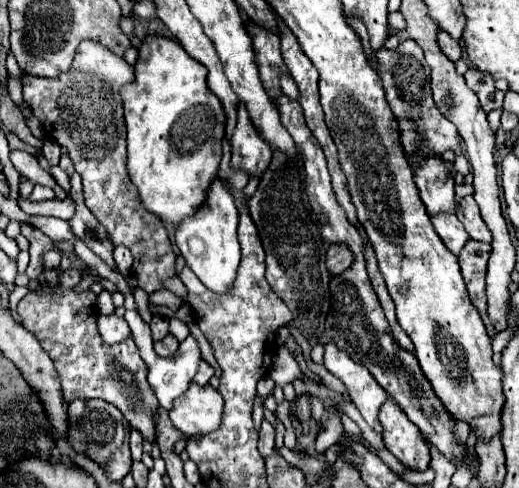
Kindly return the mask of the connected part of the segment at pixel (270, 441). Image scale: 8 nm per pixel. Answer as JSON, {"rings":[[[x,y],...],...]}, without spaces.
{"rings":[[[264,420],[262,422],[262,430],[260,430],[260,442],[258,442],[258,450],[262,456],[270,456],[274,452],[274,426]]]}

